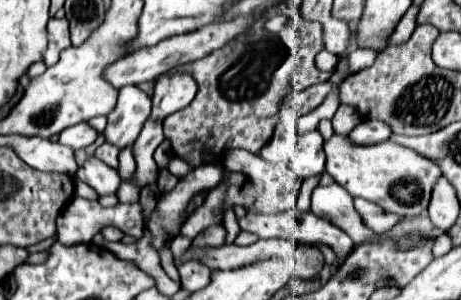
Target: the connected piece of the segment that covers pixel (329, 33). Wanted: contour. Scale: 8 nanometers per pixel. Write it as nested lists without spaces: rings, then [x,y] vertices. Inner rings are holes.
[[[328,17],[322,21],[324,25],[324,45],[326,45],[326,51],[334,53],[334,55],[342,55],[348,45],[350,45],[350,37],[352,37],[352,31],[348,27],[346,21],[340,21],[340,19],[334,19],[334,17]]]

